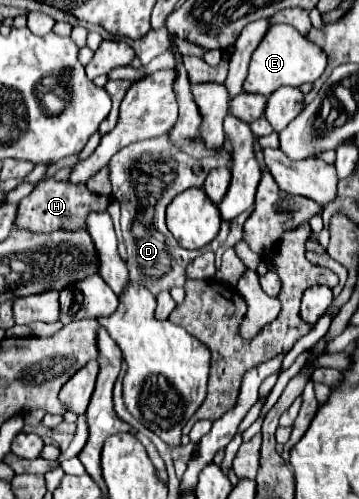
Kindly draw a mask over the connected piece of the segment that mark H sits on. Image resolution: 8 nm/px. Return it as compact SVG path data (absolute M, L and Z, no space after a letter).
M42 181L34 187L34 191L24 197L18 203L18 215L16 215L16 223L20 227L28 227L34 231L50 231L50 229L74 229L74 227L86 227L84 219L90 211L104 211L110 203L110 197L106 195L96 195L90 193L84 185L70 185L68 181Z

